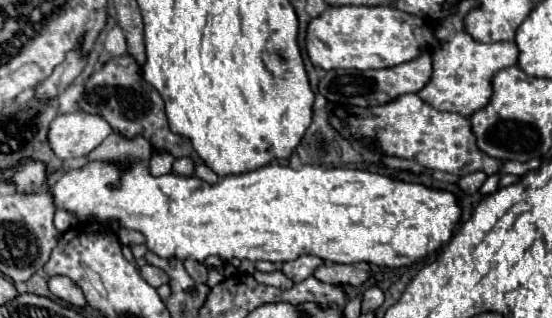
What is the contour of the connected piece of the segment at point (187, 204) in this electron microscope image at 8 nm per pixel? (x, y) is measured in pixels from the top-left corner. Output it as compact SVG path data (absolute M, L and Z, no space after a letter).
M88 161L82 167L66 169L50 193L54 195L58 209L72 211L82 221L98 219L106 223L116 219L122 227L144 233L146 247L156 255L164 259L178 257L182 261L204 261L210 255L218 255L224 261L238 257L286 263L300 255L316 255L332 263L366 261L382 267L404 267L438 251L442 243L448 243L462 215L458 197L444 189L432 189L420 183L406 183L380 173L348 167L325 169L304 165L296 171L278 163L242 175L226 175L216 185L208 185L196 177L182 177L176 173L152 177L144 163L134 163L128 169L122 169L114 163Z

